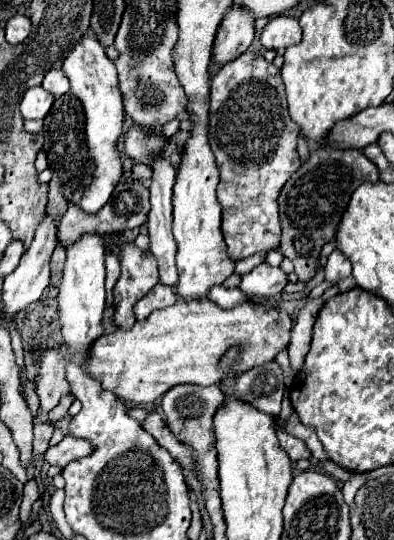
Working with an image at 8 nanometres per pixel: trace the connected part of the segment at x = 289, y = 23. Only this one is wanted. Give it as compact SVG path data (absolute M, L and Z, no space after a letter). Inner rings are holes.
M275 16L267 22L267 26L261 32L261 44L263 48L287 48L291 44L297 44L301 40L301 28L297 18L293 16Z

